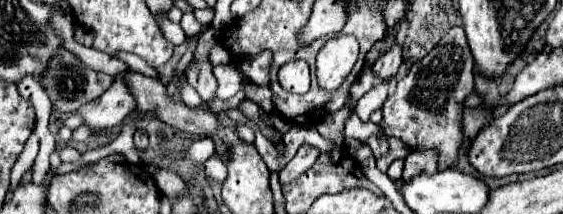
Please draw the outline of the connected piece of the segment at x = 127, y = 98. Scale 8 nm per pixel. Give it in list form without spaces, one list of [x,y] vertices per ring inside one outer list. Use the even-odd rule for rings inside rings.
[[[114,76],[112,86],[102,96],[80,108],[86,124],[94,128],[94,132],[118,126],[130,112],[136,110],[136,98],[130,94],[132,92],[126,86],[124,76]]]

